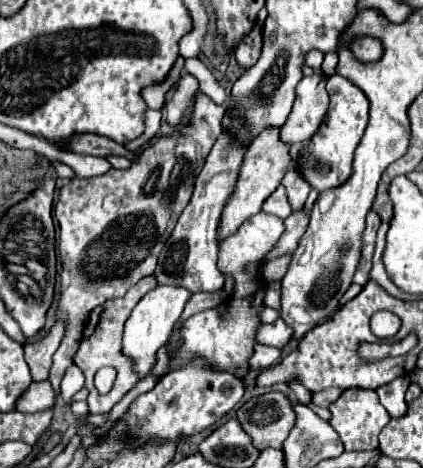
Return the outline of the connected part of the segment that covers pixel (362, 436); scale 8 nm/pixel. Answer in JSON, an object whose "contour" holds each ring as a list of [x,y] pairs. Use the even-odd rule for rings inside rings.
{"contour":[[[349,388],[349,390],[345,390],[329,406],[329,410],[331,410],[329,424],[339,434],[345,450],[375,450],[379,446],[379,440],[377,440],[379,432],[391,420],[389,414],[387,414],[387,410],[381,406],[375,390],[363,390],[363,388]]]}

